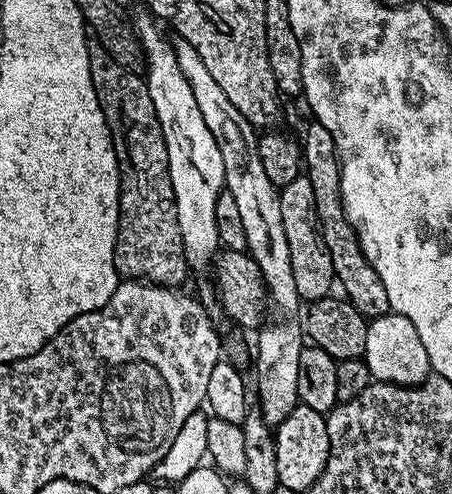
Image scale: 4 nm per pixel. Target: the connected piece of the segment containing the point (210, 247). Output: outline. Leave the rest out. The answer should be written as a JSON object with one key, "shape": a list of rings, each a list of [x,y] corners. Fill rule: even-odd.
{"shape":[[[143,16],[135,18],[134,28],[140,39],[143,64],[148,64],[146,80],[150,103],[154,103],[154,111],[166,139],[170,183],[174,187],[178,231],[182,231],[184,254],[189,270],[204,269],[207,265],[209,268],[221,248],[218,223],[214,219],[214,203],[218,203],[218,195],[225,192],[222,151],[218,151],[218,143],[214,143],[214,135],[210,135],[210,127],[206,127],[206,119],[202,119],[202,111],[198,109],[194,91],[190,89],[186,75],[182,75],[178,67],[173,42],[168,42],[160,34],[161,26],[151,16]]]}

